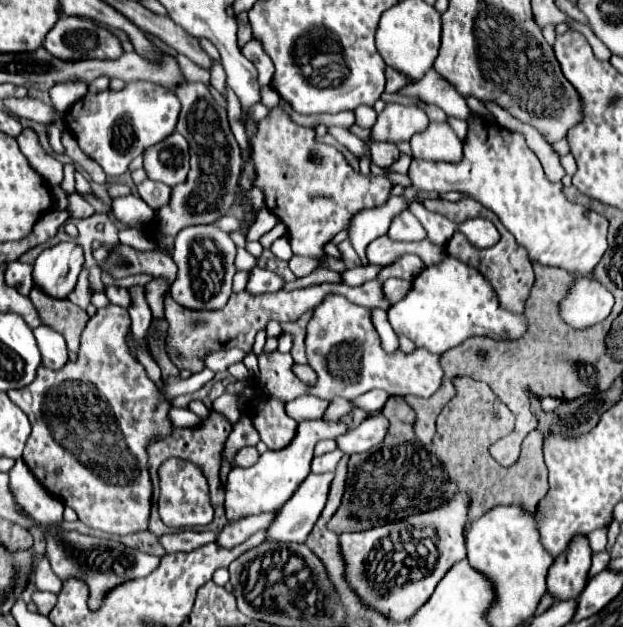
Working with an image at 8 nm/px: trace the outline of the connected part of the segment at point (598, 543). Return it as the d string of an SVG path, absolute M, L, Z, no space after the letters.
M594 531L588 535L588 541L590 541L590 547L592 547L592 553L602 553L606 549L606 531Z

